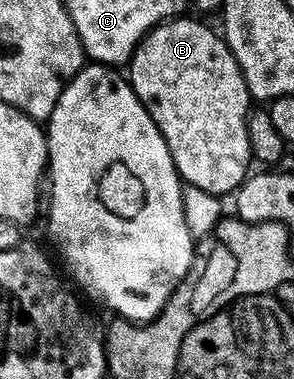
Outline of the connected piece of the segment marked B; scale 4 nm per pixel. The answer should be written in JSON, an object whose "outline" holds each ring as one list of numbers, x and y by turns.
{"outline":[[179,19,160,23,143,37,130,56,129,83,145,106,149,118,153,118,157,130,161,130,180,177,188,185,199,187,213,197,223,198,226,192,234,193,247,179,247,167,253,164,247,133,247,114,252,111,253,97,237,58,233,58,222,35,195,20]]}

